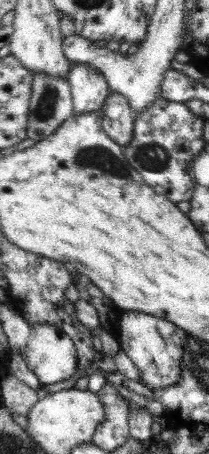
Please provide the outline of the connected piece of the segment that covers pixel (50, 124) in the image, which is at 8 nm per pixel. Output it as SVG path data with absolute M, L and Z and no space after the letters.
M38 71L32 79L26 137L36 142L50 136L73 113L68 76Z

